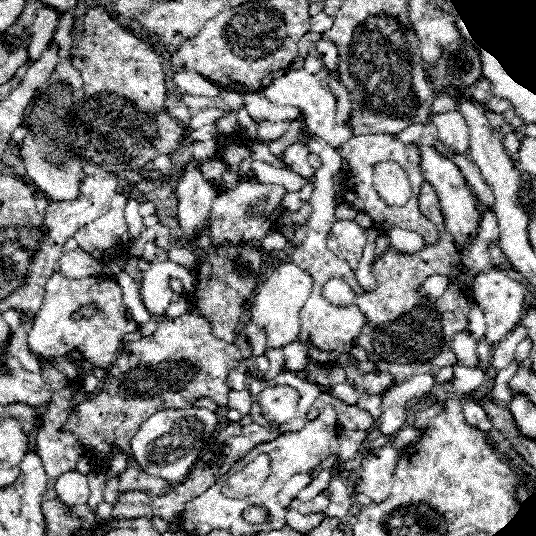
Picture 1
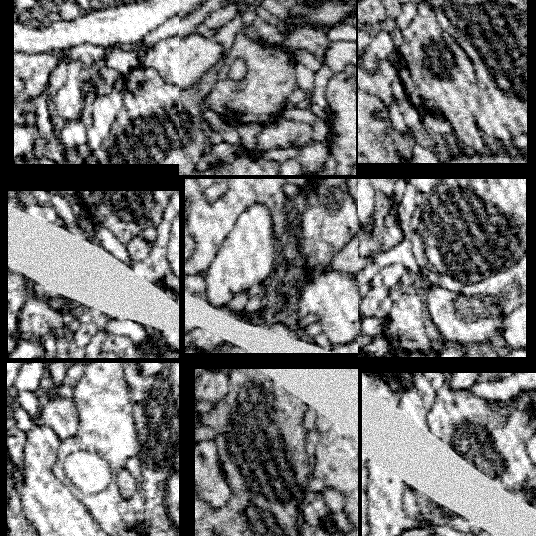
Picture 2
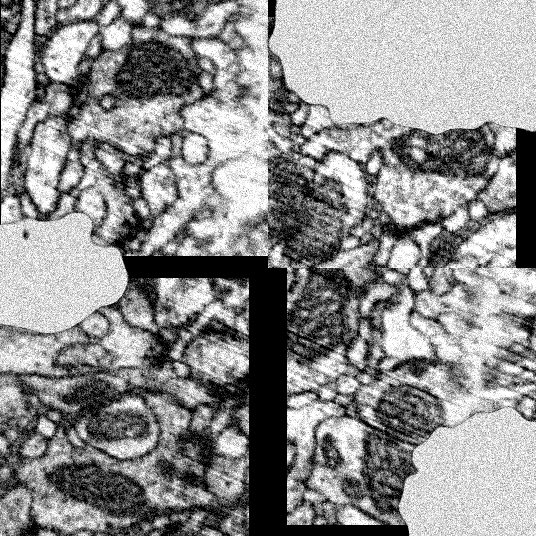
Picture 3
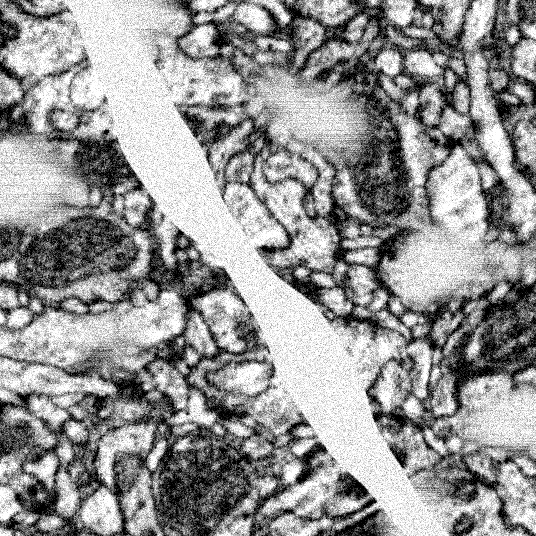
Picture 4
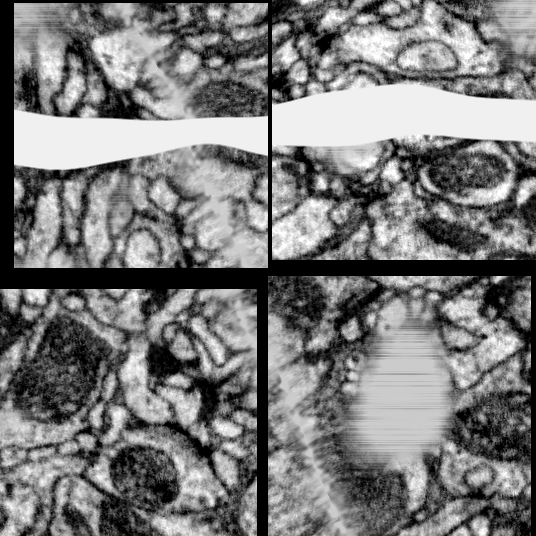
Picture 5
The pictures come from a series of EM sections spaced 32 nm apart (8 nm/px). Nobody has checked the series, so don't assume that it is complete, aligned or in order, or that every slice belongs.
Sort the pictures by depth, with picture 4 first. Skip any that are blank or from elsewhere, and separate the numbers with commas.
4, 2, 3, 1, 5

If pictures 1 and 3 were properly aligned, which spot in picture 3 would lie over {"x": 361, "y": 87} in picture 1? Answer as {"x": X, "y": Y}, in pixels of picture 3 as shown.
{"x": 349, "y": 308}

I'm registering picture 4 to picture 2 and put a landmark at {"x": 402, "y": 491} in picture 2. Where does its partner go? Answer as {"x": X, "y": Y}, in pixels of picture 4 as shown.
{"x": 14, "y": 392}

